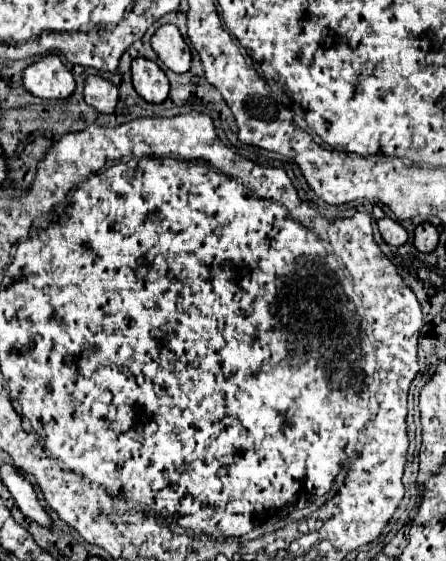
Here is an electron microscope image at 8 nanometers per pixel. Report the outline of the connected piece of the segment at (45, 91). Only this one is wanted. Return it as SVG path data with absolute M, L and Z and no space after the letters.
M48 54L40 62L28 66L22 82L30 94L46 100L68 98L76 88L70 70L62 64L58 54Z

